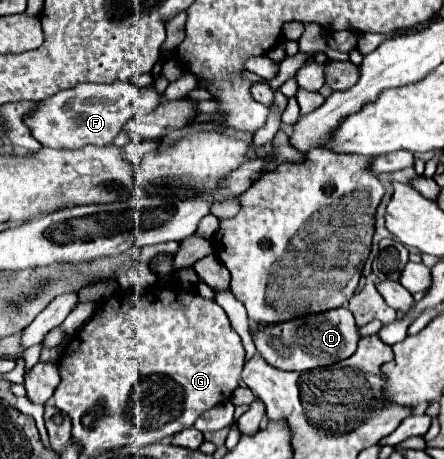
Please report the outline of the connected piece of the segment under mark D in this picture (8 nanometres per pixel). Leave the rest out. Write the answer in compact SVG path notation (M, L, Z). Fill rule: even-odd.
M333 308L319 314L299 316L289 322L257 324L253 328L253 342L263 360L279 370L313 370L349 358L357 348L359 332L353 314L347 308Z

